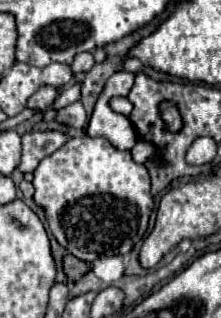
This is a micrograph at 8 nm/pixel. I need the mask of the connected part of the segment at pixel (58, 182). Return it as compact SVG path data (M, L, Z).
M71 137L61 149L57 149L39 163L33 173L33 187L33 199L39 207L43 207L53 237L59 241L61 247L65 247L73 257L81 261L91 263L101 255L125 255L147 233L153 209L153 197L149 193L149 173L143 165L131 159L129 151L115 149L103 137Z

